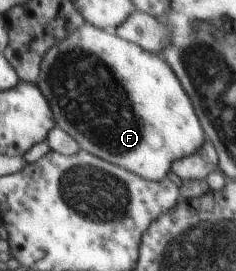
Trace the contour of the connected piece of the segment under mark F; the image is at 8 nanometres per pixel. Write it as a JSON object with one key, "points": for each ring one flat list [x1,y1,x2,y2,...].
{"points":[[86,22,46,51,35,85,52,107,56,126,70,135,81,150,124,167,145,181,161,181,170,173,175,160,197,152,204,145,202,129,190,99,184,95,178,79,165,61,117,34,106,33,102,28,86,25]]}

